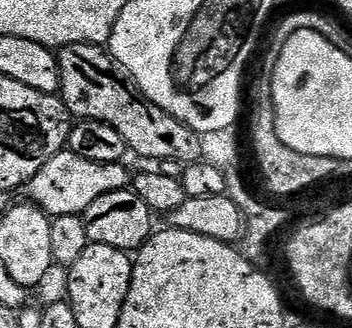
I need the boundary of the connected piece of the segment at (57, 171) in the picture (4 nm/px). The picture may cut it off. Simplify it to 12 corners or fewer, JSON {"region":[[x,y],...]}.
{"region":[[67,148],[24,190],[51,219],[131,185],[122,162],[96,164]]}

